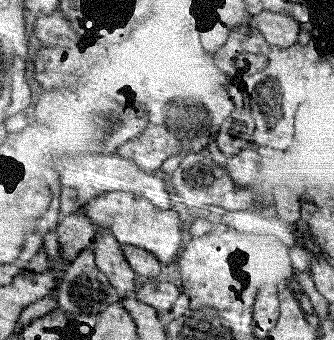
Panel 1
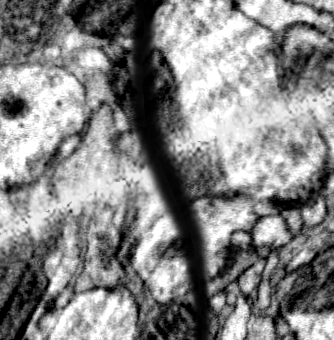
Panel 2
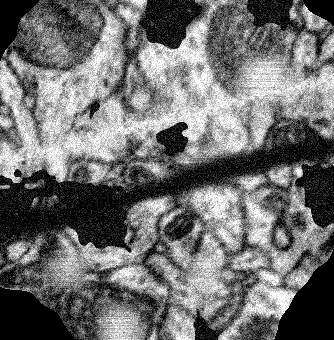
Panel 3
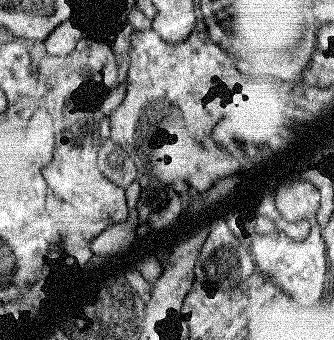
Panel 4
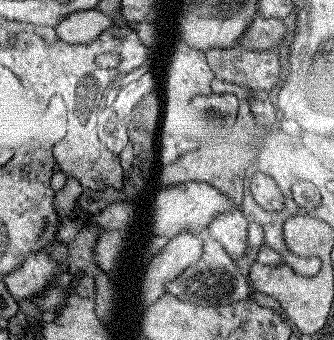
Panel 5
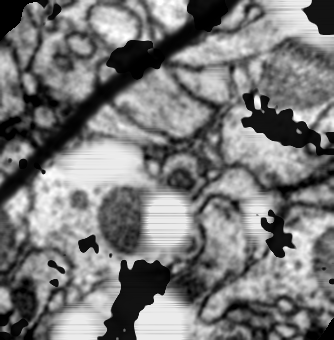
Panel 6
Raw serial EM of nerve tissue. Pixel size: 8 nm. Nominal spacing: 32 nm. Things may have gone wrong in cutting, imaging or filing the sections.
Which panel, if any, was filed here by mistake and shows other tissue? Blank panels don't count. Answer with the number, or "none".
2

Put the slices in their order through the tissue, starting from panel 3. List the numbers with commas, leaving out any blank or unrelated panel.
3, 6, 4, 5, 1

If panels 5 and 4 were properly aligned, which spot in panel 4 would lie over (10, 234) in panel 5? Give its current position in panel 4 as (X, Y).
(13, 260)

